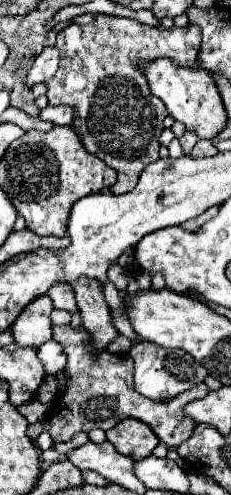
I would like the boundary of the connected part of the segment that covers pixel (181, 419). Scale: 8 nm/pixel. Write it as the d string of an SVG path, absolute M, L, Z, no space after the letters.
M52 325L52 331L54 331L54 341L58 341L64 347L64 353L68 355L68 365L66 365L68 379L66 379L64 391L60 391L56 395L56 401L50 407L48 415L38 423L28 425L26 435L32 441L36 441L42 431L48 431L54 443L70 441L72 435L78 431L88 433L96 427L108 431L126 417L134 417L134 419L148 423L152 427L152 431L156 433L156 437L170 449L176 449L180 443L184 443L192 435L196 423L184 415L182 407L208 393L208 387L204 383L180 393L178 397L174 397L170 401L150 401L150 399L142 397L140 393L136 393L136 389L132 385L134 365L130 361L130 355L114 355L114 353L106 351L106 353L102 353L102 357L98 357L98 361L90 361L90 355L86 353L86 347L84 347L86 333L82 333L80 327Z

